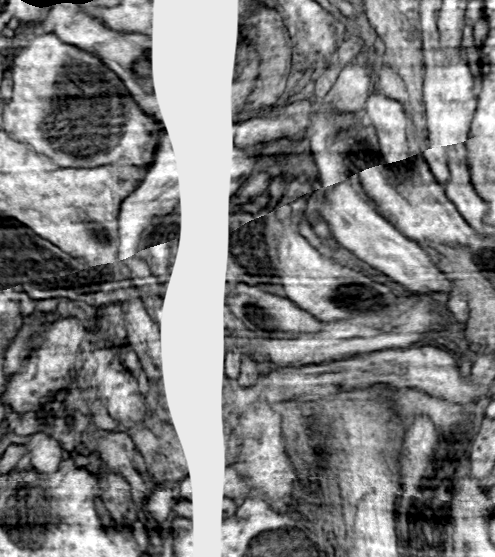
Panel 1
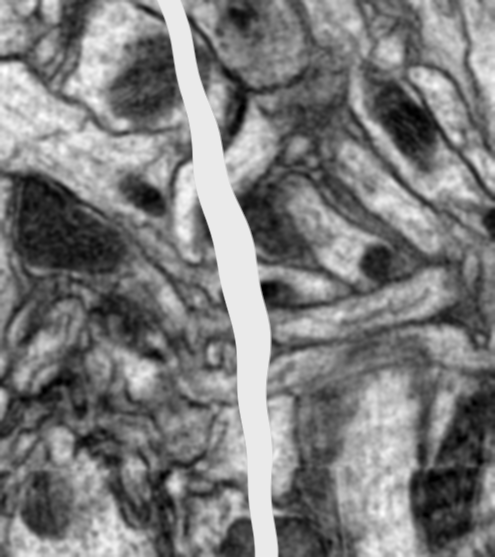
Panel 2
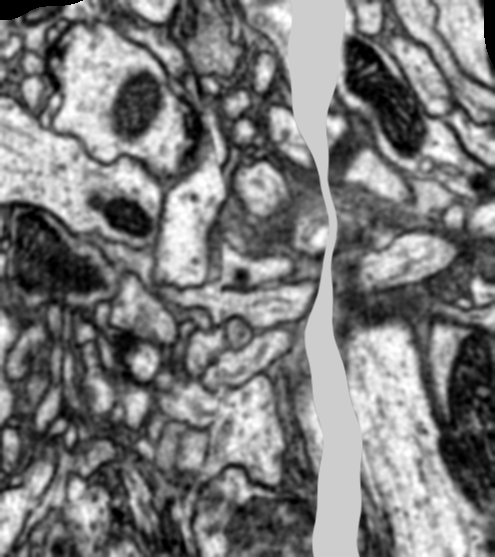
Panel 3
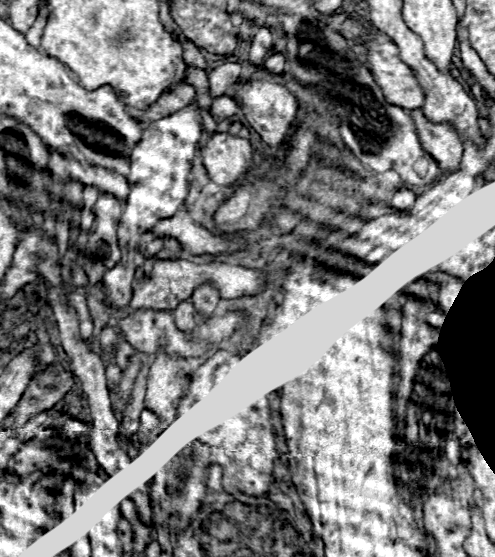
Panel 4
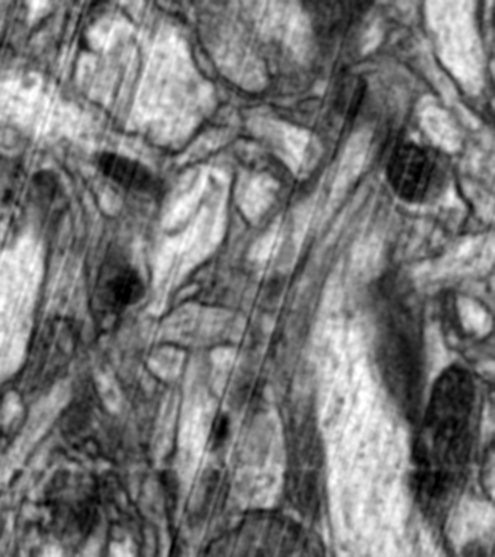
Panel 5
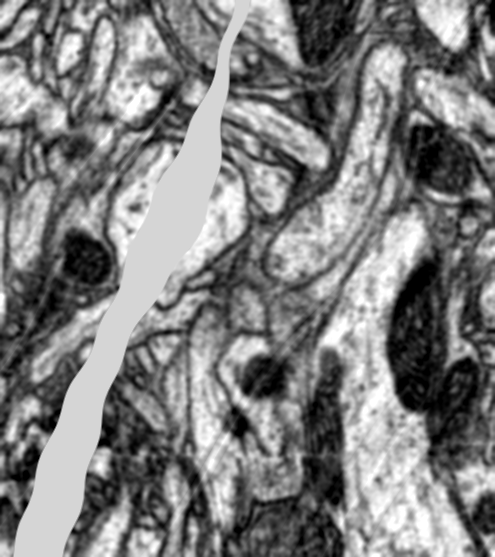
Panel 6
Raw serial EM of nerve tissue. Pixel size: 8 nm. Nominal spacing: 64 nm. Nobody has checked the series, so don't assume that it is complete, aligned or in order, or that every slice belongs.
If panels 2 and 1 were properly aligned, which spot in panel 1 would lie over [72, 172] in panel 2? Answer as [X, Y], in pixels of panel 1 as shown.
[24, 205]

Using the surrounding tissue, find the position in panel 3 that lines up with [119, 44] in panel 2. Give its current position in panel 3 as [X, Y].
[101, 73]

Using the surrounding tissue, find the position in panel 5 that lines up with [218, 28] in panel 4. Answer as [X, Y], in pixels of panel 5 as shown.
[252, 68]

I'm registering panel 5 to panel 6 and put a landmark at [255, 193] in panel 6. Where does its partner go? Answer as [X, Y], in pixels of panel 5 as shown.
[236, 198]

